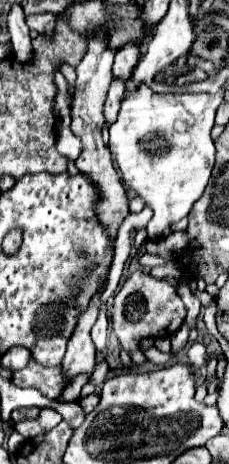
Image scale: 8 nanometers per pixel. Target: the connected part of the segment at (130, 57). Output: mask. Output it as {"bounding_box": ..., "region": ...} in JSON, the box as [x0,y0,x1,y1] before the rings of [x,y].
{"bounding_box":[112,43,140,81],"region":[[[128,43],[120,49],[120,53],[116,53],[116,59],[114,59],[114,67],[112,67],[112,75],[114,77],[120,77],[122,81],[126,81],[132,73],[132,69],[136,67],[140,59],[140,49],[138,45],[134,43]]]}

